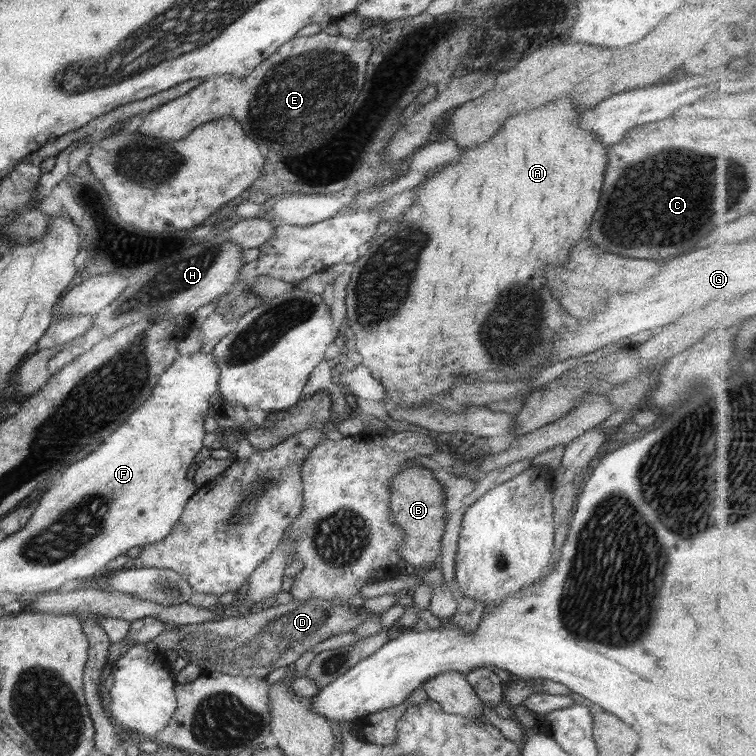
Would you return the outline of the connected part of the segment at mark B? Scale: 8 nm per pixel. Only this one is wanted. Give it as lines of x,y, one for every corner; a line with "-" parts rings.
420,465
400,471
392,477
390,484
390,518
404,530
404,541
397,554
414,567
436,568
439,564
435,563
435,559
441,558
442,539
446,531
445,486
433,476
432,470

